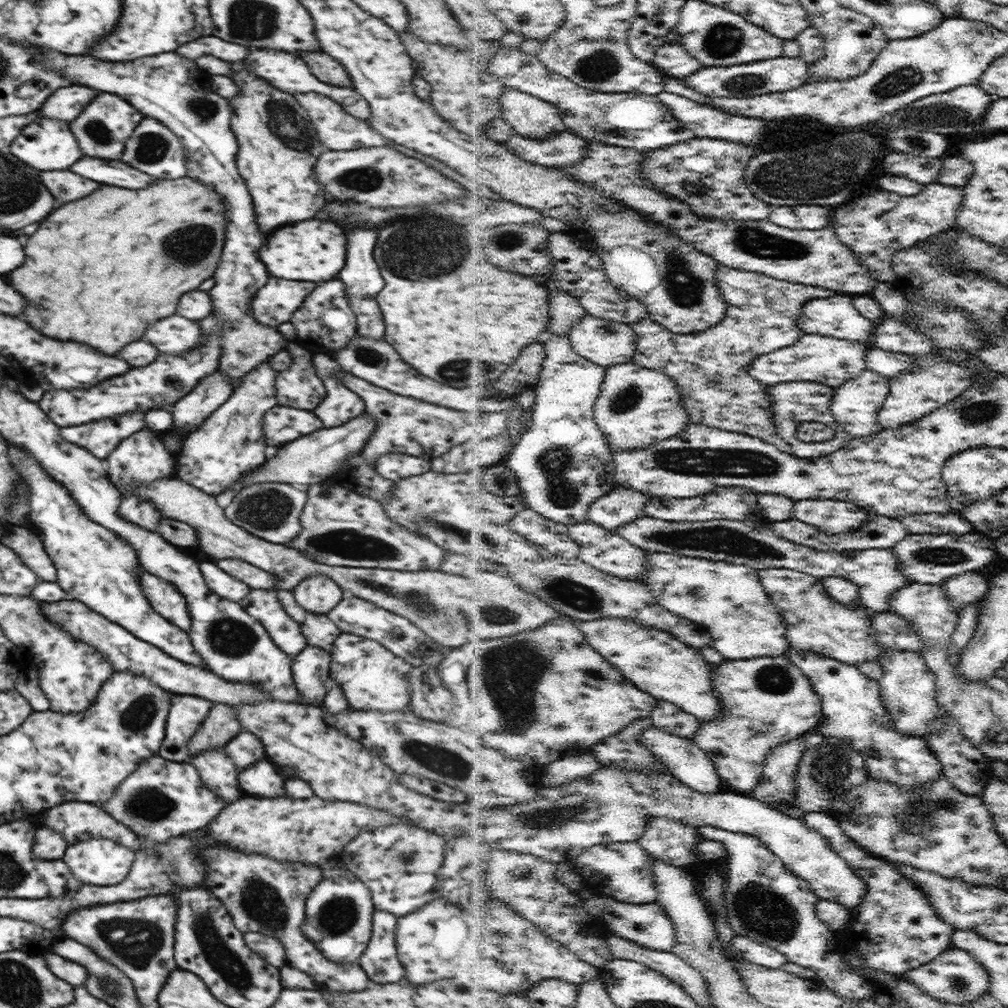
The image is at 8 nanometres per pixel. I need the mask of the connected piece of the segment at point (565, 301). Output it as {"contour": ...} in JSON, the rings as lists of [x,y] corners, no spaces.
{"contour":[[[550,288],[552,292],[552,310],[554,310],[554,324],[550,324],[549,332],[556,335],[570,336],[572,329],[586,317],[589,312],[580,298],[570,292],[564,292],[560,288]]]}

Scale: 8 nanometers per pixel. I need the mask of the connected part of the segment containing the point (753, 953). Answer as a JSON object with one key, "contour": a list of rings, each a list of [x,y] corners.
{"contour":[[[737,935],[737,938],[733,940],[733,946],[745,960],[770,968],[782,968],[789,961],[788,956],[781,950],[769,944],[758,942],[749,936]]]}

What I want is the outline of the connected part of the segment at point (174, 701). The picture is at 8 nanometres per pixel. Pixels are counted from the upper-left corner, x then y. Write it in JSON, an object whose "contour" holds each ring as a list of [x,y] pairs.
{"contour":[[[172,694],[165,737],[157,752],[163,759],[182,763],[189,755],[189,740],[205,720],[214,702],[194,695]]]}

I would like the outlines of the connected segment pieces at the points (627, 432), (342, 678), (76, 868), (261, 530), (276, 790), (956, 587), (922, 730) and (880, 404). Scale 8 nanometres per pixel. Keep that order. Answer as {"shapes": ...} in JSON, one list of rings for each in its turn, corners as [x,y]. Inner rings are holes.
{"shapes":[[[[636,362],[614,364],[607,371],[596,417],[613,450],[646,448],[675,438],[690,427],[692,419],[684,396],[669,373],[648,369]]],[[[340,632],[333,642],[330,663],[332,678],[344,688],[344,696],[352,709],[382,712],[408,709],[411,699],[409,672],[412,669],[411,664],[375,640]]],[[[98,838],[68,846],[62,860],[80,882],[106,886],[122,882],[131,872],[135,857],[135,851],[118,842]]],[[[286,483],[253,484],[238,491],[223,515],[246,532],[274,544],[286,545],[301,531],[299,516],[307,501],[306,489]]],[[[266,760],[252,764],[238,776],[240,788],[248,794],[260,796],[260,798],[276,798],[284,796],[284,778],[274,772],[274,766]]],[[[970,571],[960,575],[947,578],[946,582],[940,584],[946,589],[953,601],[954,608],[959,610],[970,606],[972,603],[978,603],[988,592],[989,582],[987,576],[982,576],[978,571]]],[[[902,648],[887,649],[879,660],[885,668],[885,677],[880,681],[885,704],[897,720],[897,727],[906,734],[925,738],[927,728],[935,718],[946,714],[937,701],[937,677],[921,653]]],[[[868,368],[858,376],[858,380],[849,380],[848,383],[836,388],[837,394],[833,400],[832,411],[838,423],[854,438],[868,438],[884,432],[886,429],[882,427],[880,412],[889,399],[892,387],[890,377]]]]}

